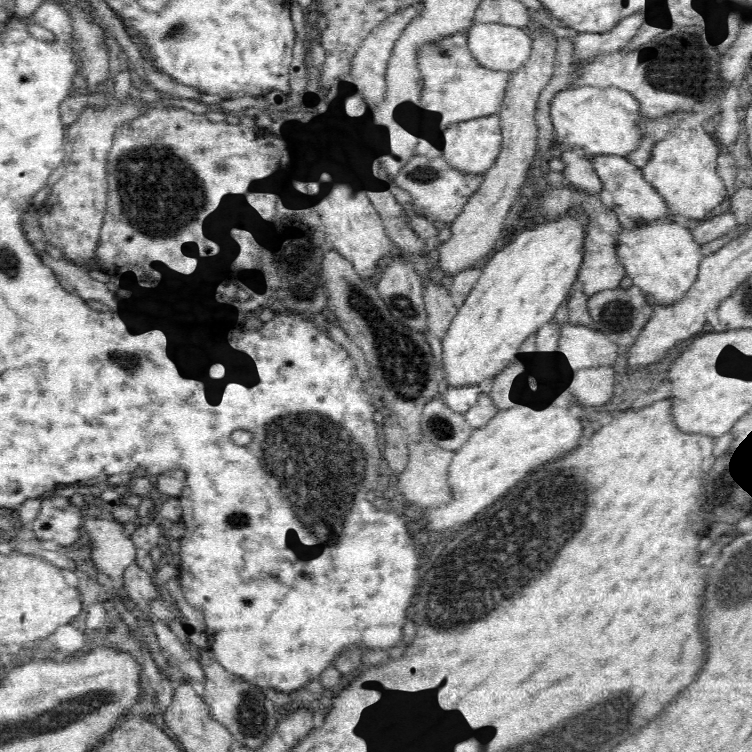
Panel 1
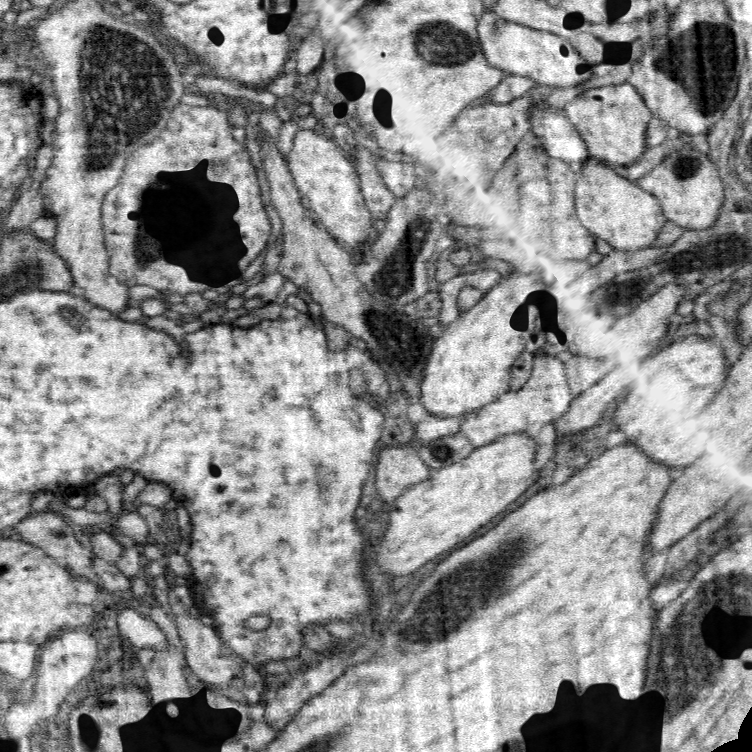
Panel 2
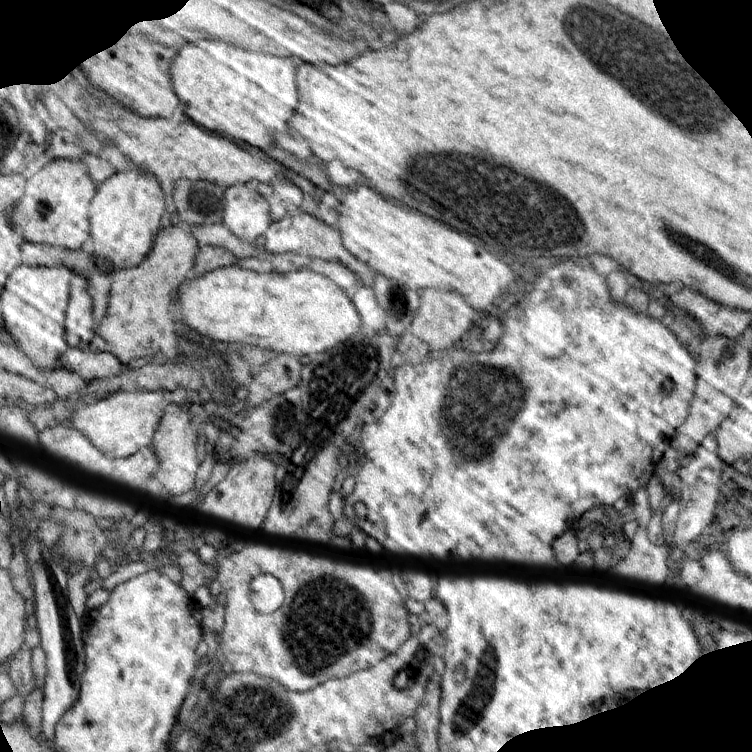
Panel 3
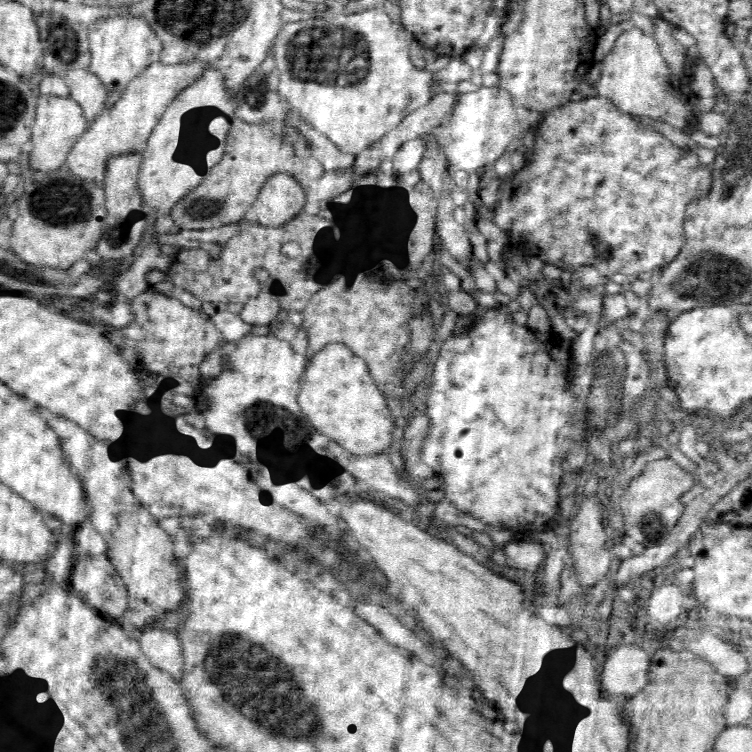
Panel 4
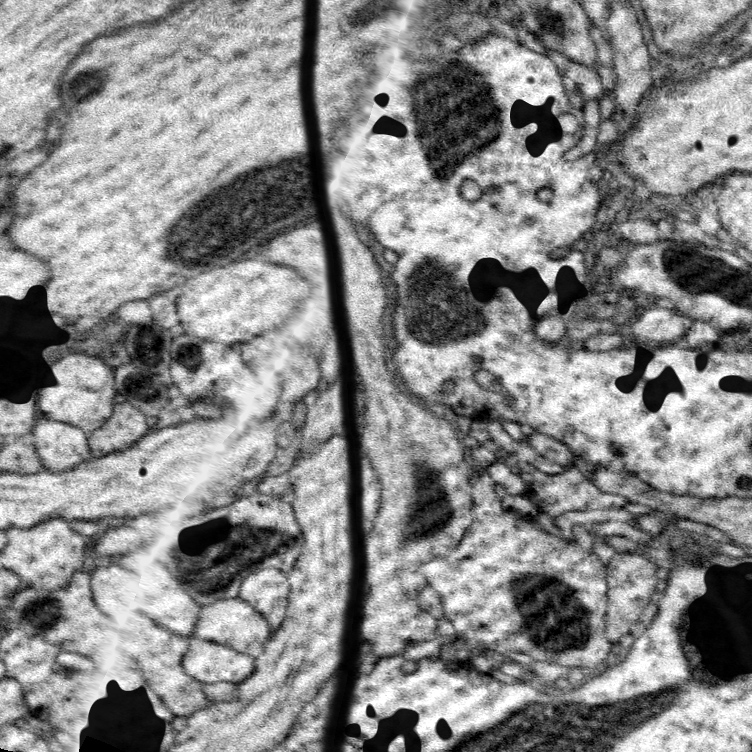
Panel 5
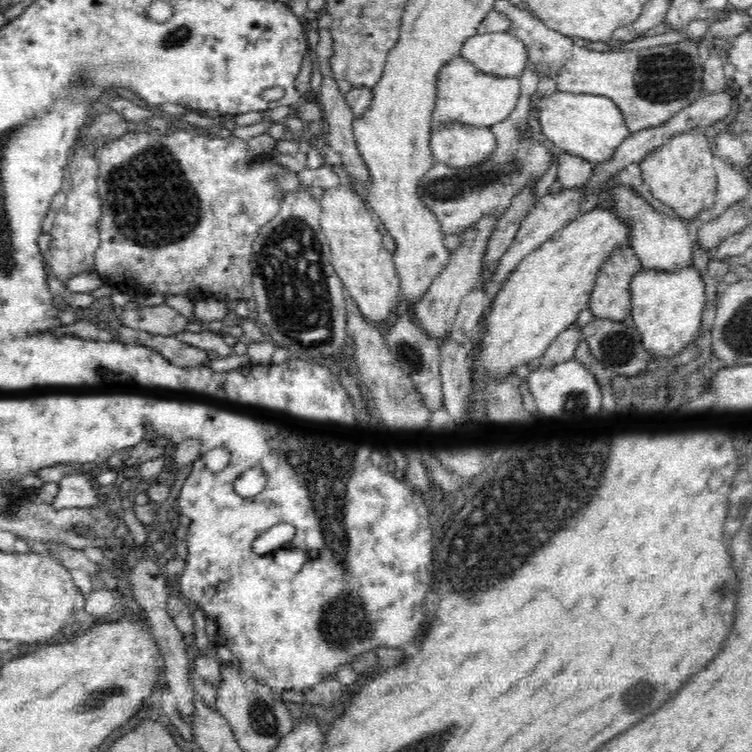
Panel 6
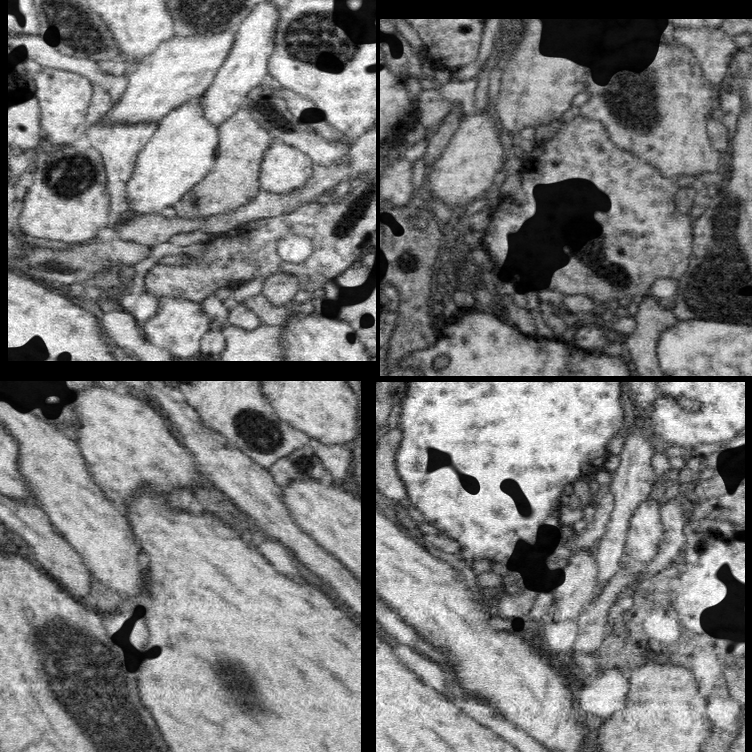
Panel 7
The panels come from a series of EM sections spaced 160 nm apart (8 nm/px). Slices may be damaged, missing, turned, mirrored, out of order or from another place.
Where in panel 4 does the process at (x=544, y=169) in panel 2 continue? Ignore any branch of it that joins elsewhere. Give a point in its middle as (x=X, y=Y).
(x=226, y=194)

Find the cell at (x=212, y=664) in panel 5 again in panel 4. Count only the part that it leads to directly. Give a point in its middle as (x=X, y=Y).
(x=123, y=129)

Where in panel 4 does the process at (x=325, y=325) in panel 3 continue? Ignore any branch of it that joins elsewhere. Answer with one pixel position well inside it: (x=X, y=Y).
(x=337, y=394)

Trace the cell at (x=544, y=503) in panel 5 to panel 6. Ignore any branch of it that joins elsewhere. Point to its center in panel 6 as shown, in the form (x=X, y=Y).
(x=161, y=320)

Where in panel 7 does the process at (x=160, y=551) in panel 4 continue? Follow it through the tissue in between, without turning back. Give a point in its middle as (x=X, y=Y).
(x=63, y=487)

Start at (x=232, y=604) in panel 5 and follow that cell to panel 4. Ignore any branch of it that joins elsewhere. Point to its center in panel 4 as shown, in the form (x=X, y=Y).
(x=350, y=77)

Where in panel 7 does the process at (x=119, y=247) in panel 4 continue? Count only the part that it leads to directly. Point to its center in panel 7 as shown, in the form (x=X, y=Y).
(x=118, y=146)

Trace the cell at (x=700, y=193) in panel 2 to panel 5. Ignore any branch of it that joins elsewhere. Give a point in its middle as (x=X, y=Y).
(x=43, y=556)

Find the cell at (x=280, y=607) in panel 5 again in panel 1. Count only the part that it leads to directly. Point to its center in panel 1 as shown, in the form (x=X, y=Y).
(x=473, y=147)

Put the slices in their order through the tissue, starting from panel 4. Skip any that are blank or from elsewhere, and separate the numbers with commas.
4, 7, 2, 3, 1, 6, 5

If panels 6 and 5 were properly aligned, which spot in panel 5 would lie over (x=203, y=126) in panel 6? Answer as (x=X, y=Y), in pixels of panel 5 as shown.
(x=475, y=662)

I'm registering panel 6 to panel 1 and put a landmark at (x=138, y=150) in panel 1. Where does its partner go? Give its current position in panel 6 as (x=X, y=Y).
(x=138, y=165)

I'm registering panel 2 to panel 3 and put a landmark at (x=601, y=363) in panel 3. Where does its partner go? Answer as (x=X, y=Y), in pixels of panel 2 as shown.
(x=302, y=600)

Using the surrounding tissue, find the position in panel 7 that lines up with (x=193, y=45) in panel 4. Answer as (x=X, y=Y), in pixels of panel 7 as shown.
(x=201, y=30)

